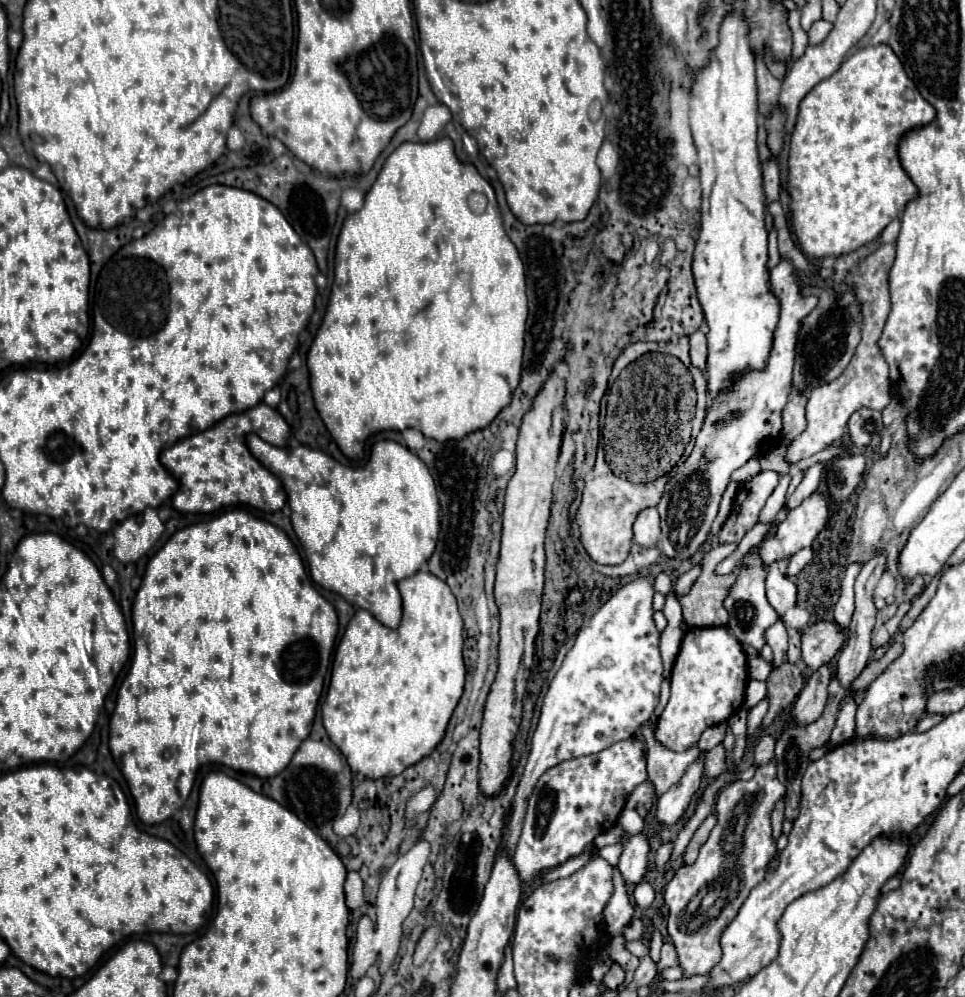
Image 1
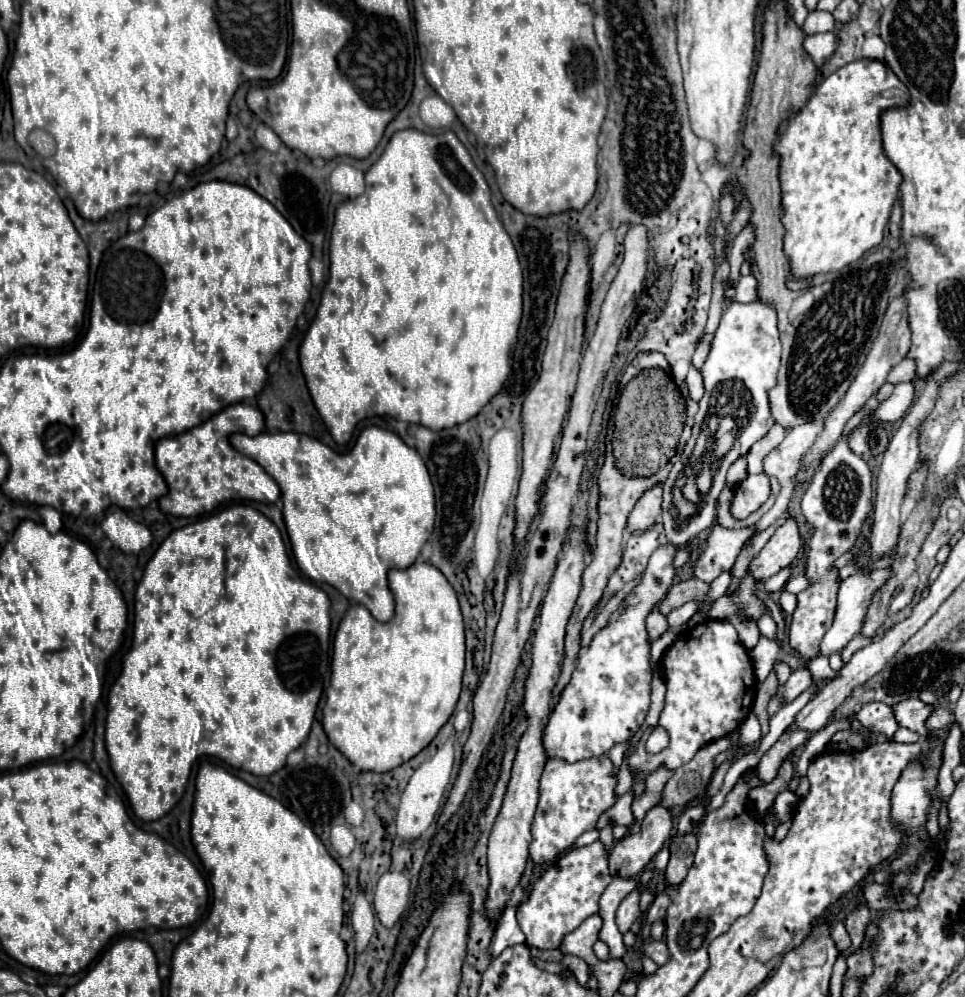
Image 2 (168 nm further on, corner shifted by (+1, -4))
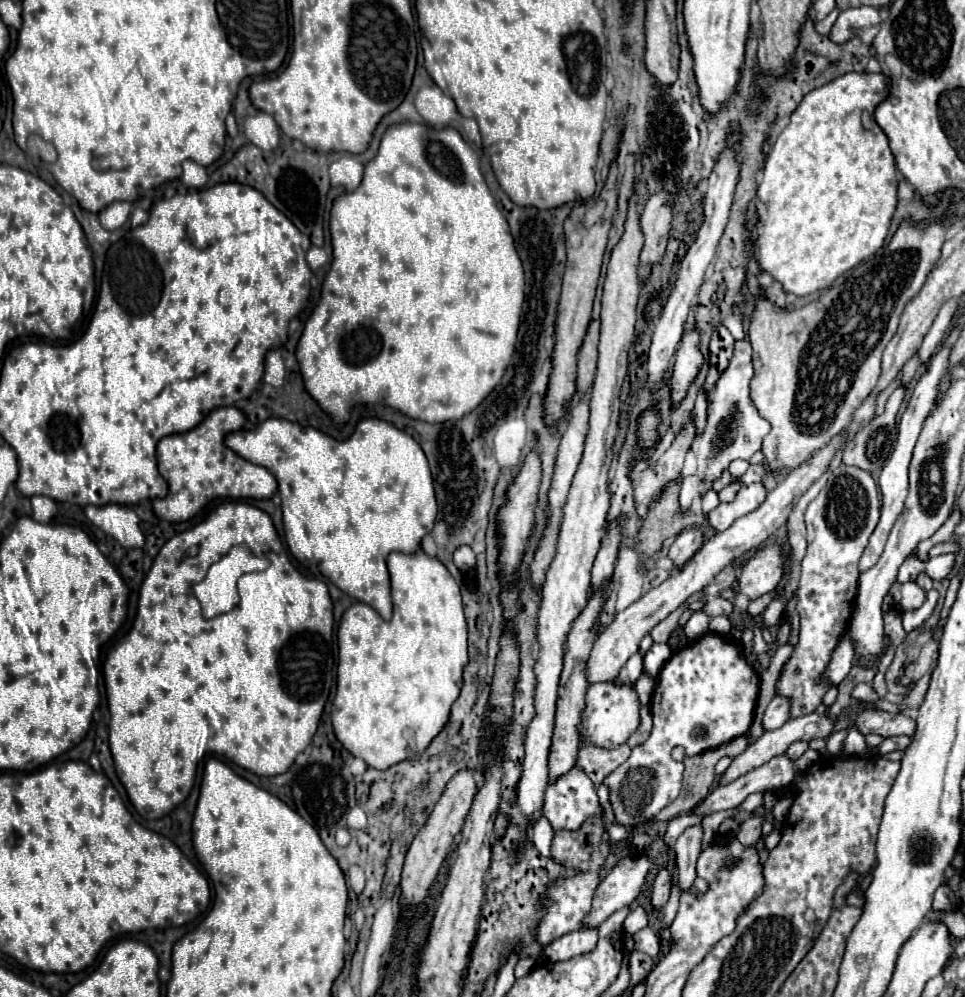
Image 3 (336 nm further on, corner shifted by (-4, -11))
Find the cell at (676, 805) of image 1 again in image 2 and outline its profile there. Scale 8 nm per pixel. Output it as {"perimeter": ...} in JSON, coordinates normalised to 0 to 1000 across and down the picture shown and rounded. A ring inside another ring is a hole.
{"perimeter":[[[688,807],[676,809],[661,836],[649,838],[632,854],[634,880],[661,880],[672,864],[694,844],[696,811]]]}

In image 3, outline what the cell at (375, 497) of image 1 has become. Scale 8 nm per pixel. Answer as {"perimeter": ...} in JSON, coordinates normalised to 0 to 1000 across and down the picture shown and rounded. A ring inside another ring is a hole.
{"perimeter":[[[277,419],[260,431],[237,433],[233,445],[250,459],[277,469],[287,479],[295,542],[302,556],[322,576],[343,582],[358,596],[387,608],[397,622],[403,622],[407,606],[399,560],[409,552],[430,554],[436,540],[449,532],[453,520],[449,479],[436,447],[395,419],[372,421],[360,441],[347,441],[322,427],[314,429],[293,419]]]}

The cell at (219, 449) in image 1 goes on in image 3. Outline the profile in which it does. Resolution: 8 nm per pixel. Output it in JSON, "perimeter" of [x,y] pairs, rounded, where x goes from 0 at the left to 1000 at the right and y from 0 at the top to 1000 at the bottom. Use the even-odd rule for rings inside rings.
{"perimeter":[[[223,409],[212,417],[204,429],[179,437],[171,437],[163,443],[163,465],[167,477],[175,485],[175,495],[171,499],[158,503],[161,517],[175,524],[192,524],[204,518],[215,506],[223,502],[250,502],[250,499],[281,499],[287,491],[285,477],[273,467],[266,467],[246,457],[241,451],[233,449],[233,435],[252,429],[254,417],[250,411]]]}

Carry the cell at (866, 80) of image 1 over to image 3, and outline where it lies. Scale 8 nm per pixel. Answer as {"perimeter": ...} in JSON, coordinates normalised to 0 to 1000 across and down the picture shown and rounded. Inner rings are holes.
{"perimeter":[[[878,72],[869,78],[840,90],[838,94],[834,94],[830,104],[820,114],[818,124],[811,128],[811,132],[805,136],[803,144],[799,146],[799,152],[793,156],[791,179],[789,179],[789,185],[784,187],[784,199],[782,199],[782,209],[784,209],[784,227],[782,227],[784,229],[784,263],[787,263],[787,269],[793,275],[797,275],[801,281],[811,285],[813,295],[836,297],[836,295],[842,295],[847,291],[859,289],[869,277],[874,277],[876,273],[880,273],[882,269],[886,269],[894,261],[903,259],[915,247],[915,243],[919,239],[919,233],[921,233],[923,217],[925,217],[927,207],[930,207],[930,185],[932,185],[932,173],[927,169],[927,158],[923,154],[921,140],[919,140],[917,132],[911,128],[911,124],[907,122],[907,116],[905,116],[909,104],[913,100],[917,100],[919,96],[921,96],[919,76],[898,74],[898,72]]]}

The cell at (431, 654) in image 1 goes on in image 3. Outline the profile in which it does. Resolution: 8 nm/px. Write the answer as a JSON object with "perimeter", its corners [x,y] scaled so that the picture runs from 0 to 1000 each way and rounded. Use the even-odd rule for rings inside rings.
{"perimeter":[[[436,550],[420,556],[401,558],[407,590],[407,620],[399,624],[382,606],[370,604],[355,614],[349,646],[349,698],[345,702],[343,724],[349,742],[366,756],[391,772],[436,756],[465,722],[467,706],[474,702],[480,686],[480,668],[484,666],[484,624],[480,616],[476,588],[465,572],[442,558]]]}

